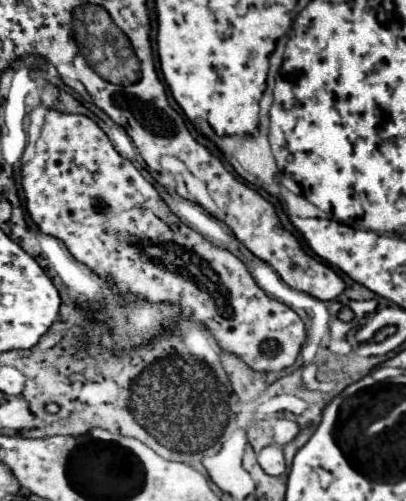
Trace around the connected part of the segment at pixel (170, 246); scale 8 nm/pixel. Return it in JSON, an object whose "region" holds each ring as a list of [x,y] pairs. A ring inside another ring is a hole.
{"region":[[[47,111],[47,117],[45,117],[45,125],[43,125],[43,131],[41,131],[41,137],[35,145],[35,159],[29,161],[27,165],[23,165],[23,189],[25,189],[25,197],[27,197],[27,211],[31,215],[31,219],[37,223],[37,227],[47,233],[47,235],[53,235],[57,239],[61,239],[67,249],[71,251],[71,255],[85,263],[89,269],[93,269],[95,273],[99,273],[101,277],[107,277],[109,281],[113,281],[113,289],[121,291],[121,293],[133,293],[133,295],[139,295],[147,301],[153,301],[153,303],[161,303],[161,301],[167,301],[167,303],[177,303],[183,307],[183,311],[187,315],[191,315],[193,319],[197,319],[201,325],[205,325],[211,335],[217,339],[217,343],[221,345],[221,349],[229,351],[229,353],[235,353],[237,357],[241,357],[253,371],[281,371],[285,367],[291,367],[296,362],[303,341],[305,341],[305,327],[303,327],[303,321],[299,319],[299,315],[289,309],[287,305],[275,301],[275,299],[269,299],[261,289],[259,285],[255,283],[255,279],[251,277],[249,269],[245,267],[245,263],[241,259],[237,259],[233,253],[229,253],[227,249],[221,249],[221,247],[215,247],[213,243],[209,243],[203,235],[199,235],[197,231],[189,229],[187,225],[183,225],[171,211],[169,207],[163,203],[163,199],[159,197],[159,193],[155,191],[155,187],[143,179],[143,175],[133,167],[131,161],[123,159],[111,145],[109,137],[97,127],[95,121],[91,121],[89,117],[85,115],[67,115],[67,113],[59,113],[59,111]]]}

